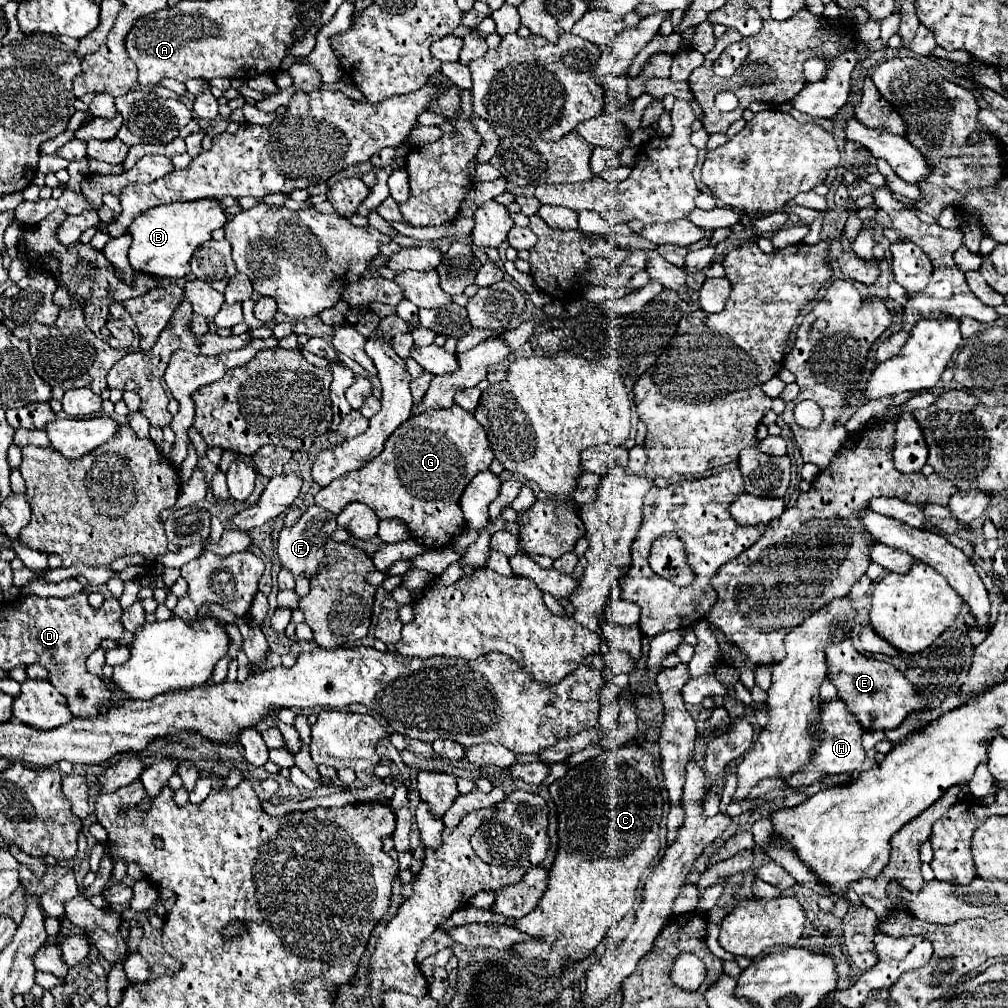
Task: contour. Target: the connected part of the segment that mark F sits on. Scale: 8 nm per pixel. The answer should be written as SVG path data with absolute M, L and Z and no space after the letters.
M310 505L294 527L284 527L280 531L280 541L278 541L278 557L280 557L282 567L290 569L294 577L298 577L302 573L314 575L326 563L324 543L328 541L328 537L336 529L336 521L334 519L336 519L336 515L328 513L324 507Z

